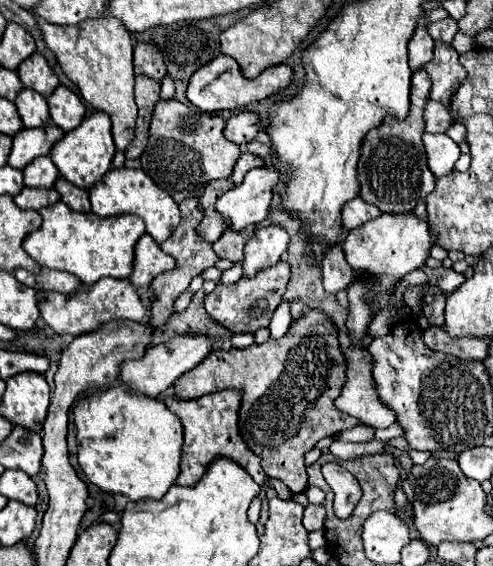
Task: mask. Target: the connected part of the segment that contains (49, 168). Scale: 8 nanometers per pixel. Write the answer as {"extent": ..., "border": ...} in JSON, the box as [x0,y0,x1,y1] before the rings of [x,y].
{"extent":[23,156,59,188],"border":[[[39,156],[39,160],[33,160],[33,164],[27,164],[23,168],[25,174],[25,186],[31,188],[53,188],[55,180],[59,178],[59,172],[49,156]]]}

